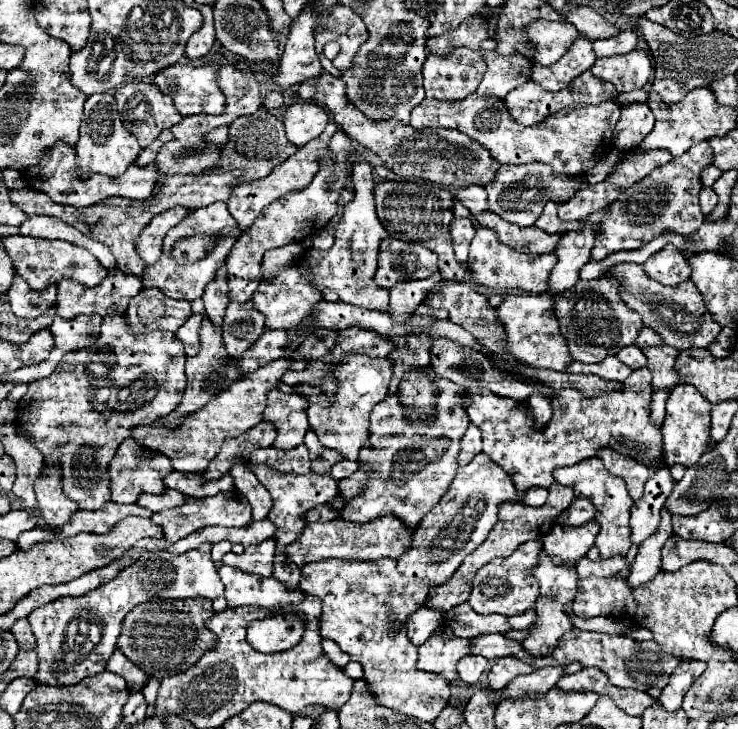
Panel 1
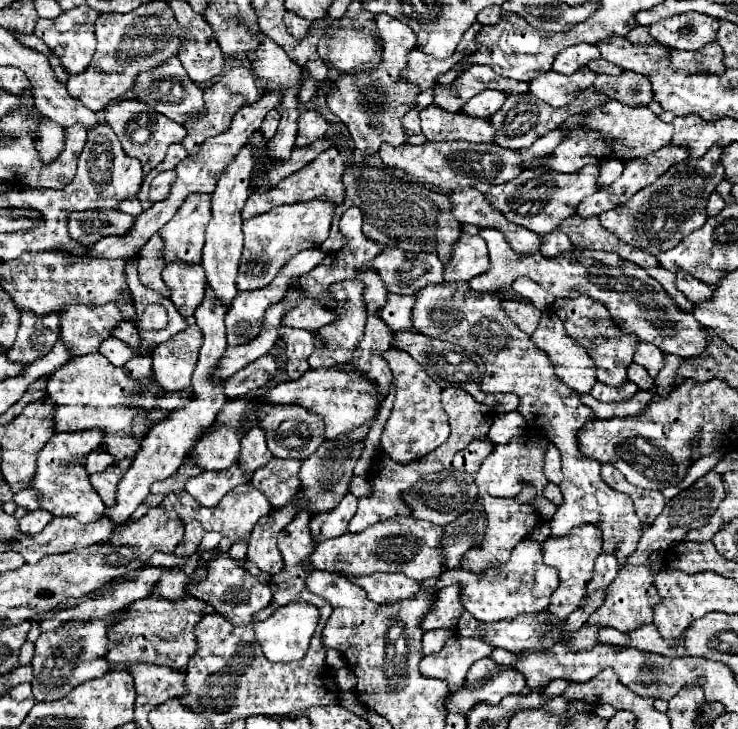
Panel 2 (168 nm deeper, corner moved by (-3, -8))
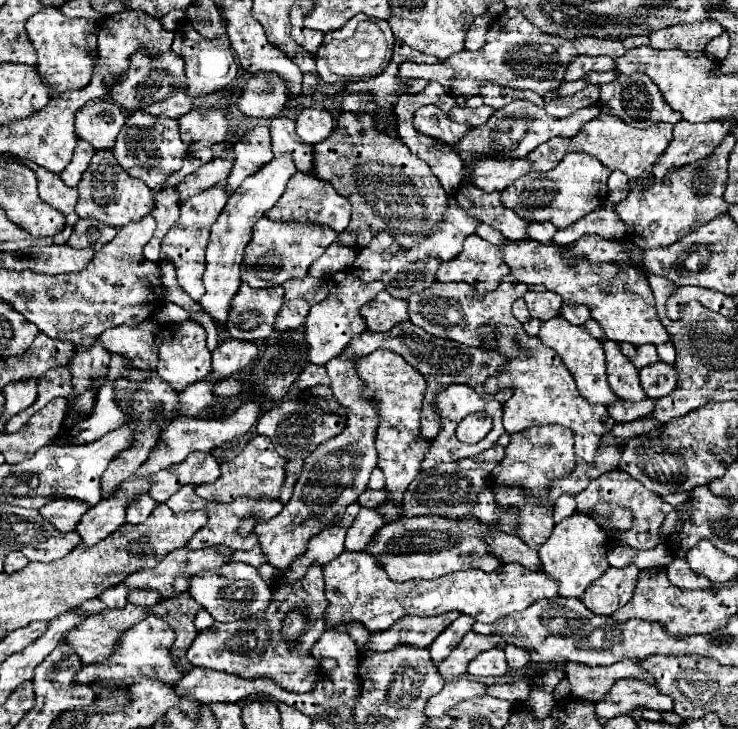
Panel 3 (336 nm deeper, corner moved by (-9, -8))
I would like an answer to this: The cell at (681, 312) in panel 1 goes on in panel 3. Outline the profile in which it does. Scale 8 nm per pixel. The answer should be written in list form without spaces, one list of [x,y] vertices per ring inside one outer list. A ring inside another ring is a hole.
[[[505,240],[499,250],[505,264],[515,280],[525,284],[541,284],[547,290],[559,294],[565,304],[585,304],[591,310],[593,320],[601,324],[609,340],[629,342],[629,344],[665,344],[671,342],[669,332],[659,320],[655,308],[655,296],[647,282],[633,264],[589,264],[589,260],[565,260],[561,252],[567,246],[543,246],[535,240],[511,242]]]

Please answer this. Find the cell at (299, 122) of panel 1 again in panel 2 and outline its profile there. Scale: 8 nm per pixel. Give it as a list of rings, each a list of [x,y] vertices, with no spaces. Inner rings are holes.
[[[307,110],[299,116],[299,132],[297,132],[297,146],[307,146],[319,138],[323,138],[327,132],[327,122],[325,118],[315,112]]]

